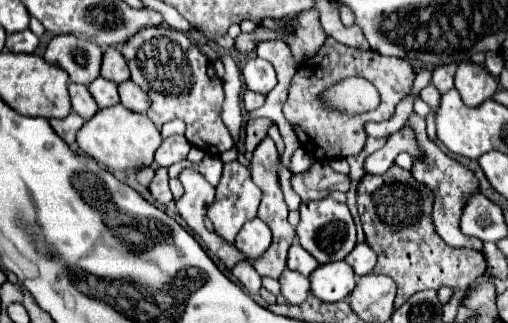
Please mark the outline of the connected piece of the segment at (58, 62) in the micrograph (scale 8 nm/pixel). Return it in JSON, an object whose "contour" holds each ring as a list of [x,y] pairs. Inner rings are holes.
{"contour":[[[71,34],[55,36],[43,54],[43,60],[47,64],[63,68],[69,74],[71,82],[85,86],[99,78],[101,58],[103,50],[95,42]]]}

